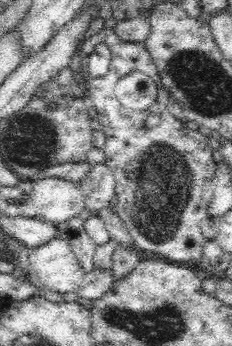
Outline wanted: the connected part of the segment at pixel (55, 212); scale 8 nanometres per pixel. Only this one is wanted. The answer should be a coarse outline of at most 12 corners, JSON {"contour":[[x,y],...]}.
{"contour":[[34,181],[36,216],[57,225],[86,208],[76,183]]}

